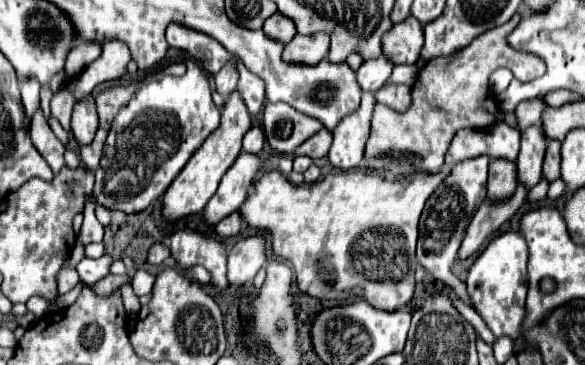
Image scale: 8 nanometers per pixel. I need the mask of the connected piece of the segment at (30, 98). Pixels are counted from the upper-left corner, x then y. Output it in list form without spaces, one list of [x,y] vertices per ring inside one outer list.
[[[23,81],[21,83],[21,97],[27,117],[31,119],[39,109],[39,83],[37,81]]]

